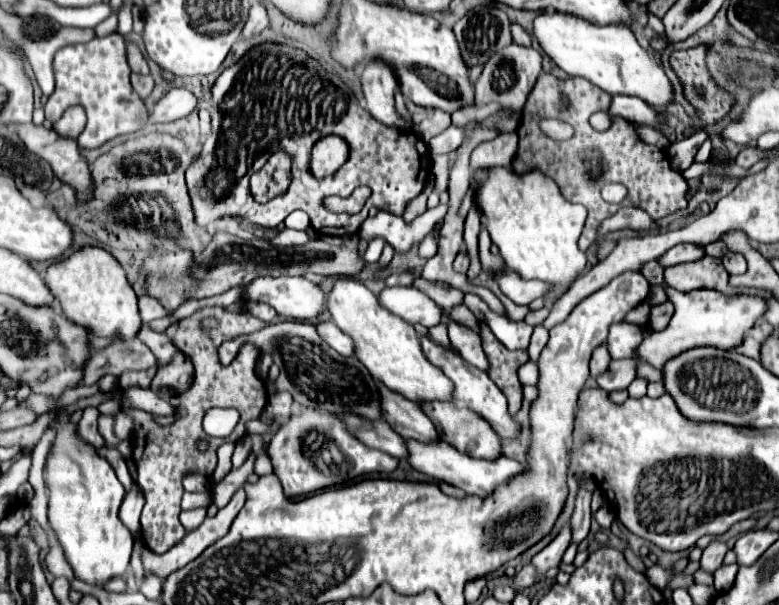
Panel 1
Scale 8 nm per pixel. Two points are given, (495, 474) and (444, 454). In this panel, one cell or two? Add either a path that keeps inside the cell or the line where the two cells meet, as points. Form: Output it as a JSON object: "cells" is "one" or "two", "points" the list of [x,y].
{"cells":"one","points":[[470,471]]}

